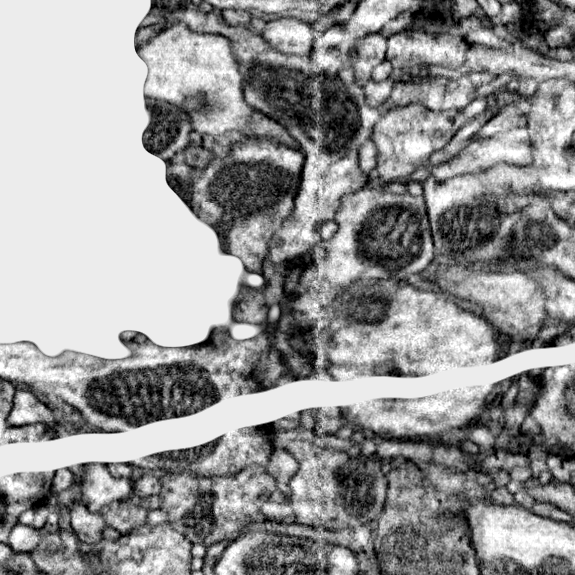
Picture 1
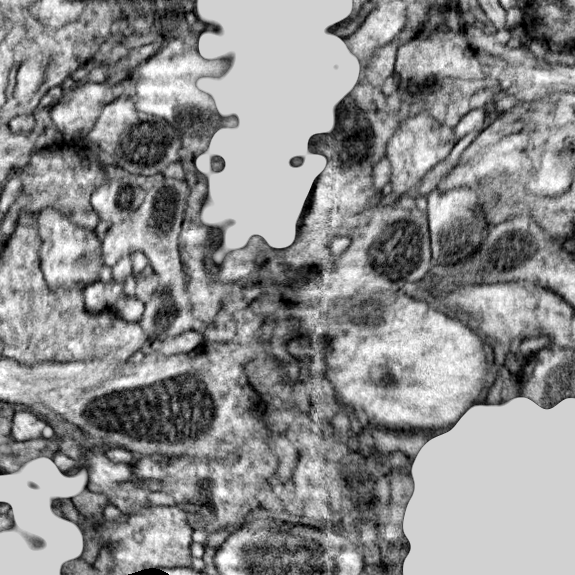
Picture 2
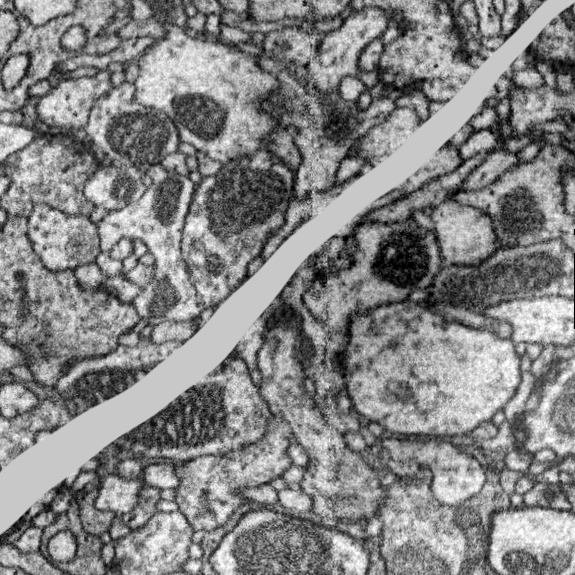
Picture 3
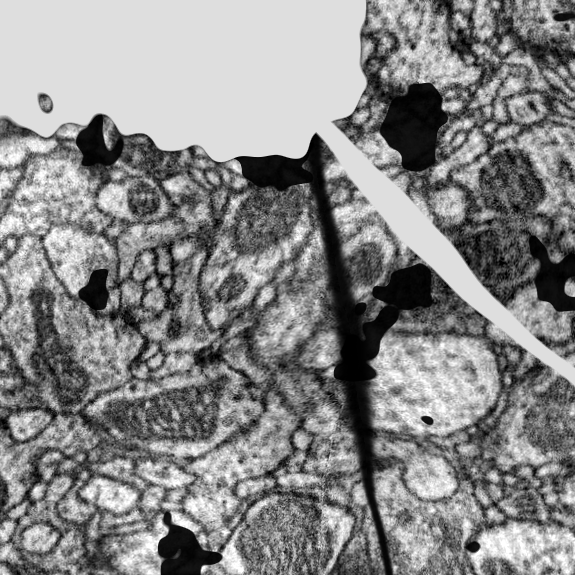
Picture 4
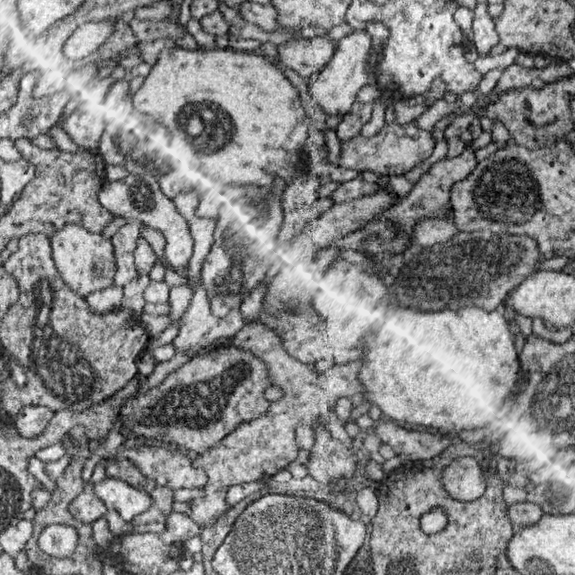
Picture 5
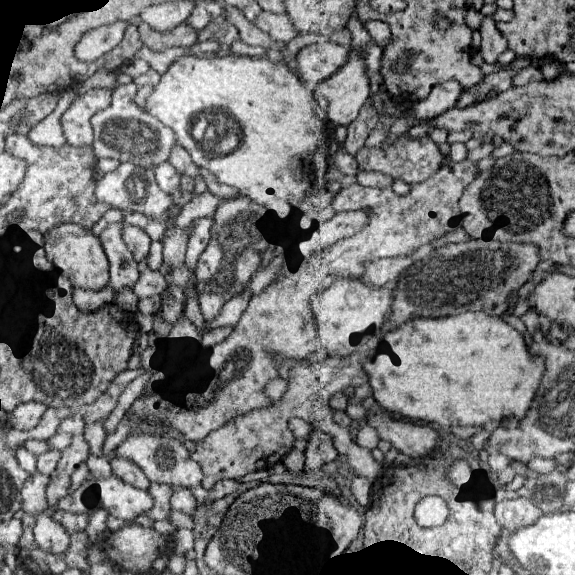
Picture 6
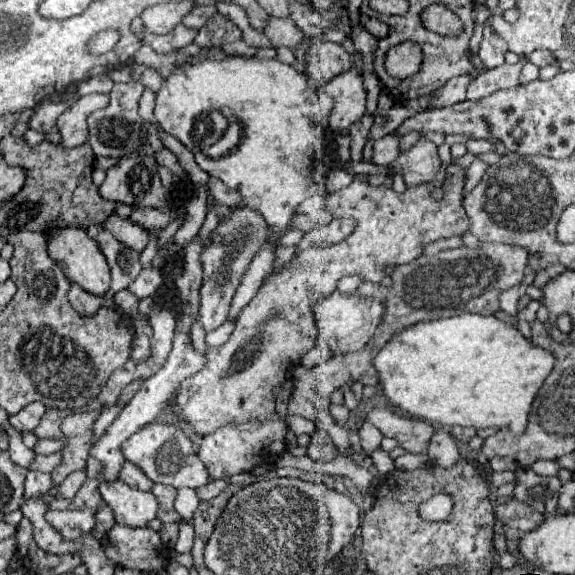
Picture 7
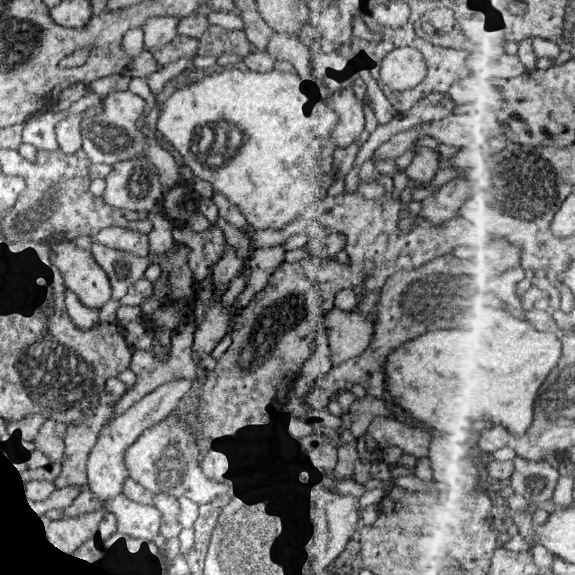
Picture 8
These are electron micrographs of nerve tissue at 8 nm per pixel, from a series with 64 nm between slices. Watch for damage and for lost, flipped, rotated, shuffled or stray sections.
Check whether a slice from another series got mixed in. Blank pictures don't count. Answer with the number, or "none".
none

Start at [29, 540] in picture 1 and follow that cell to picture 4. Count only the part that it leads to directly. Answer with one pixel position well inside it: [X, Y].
[2, 534]

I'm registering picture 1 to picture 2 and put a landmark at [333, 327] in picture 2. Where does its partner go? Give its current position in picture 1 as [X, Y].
[334, 321]

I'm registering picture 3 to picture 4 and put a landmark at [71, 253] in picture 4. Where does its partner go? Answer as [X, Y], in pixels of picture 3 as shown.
[56, 234]

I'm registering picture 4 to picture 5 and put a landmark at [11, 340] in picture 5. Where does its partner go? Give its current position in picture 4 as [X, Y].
[12, 345]

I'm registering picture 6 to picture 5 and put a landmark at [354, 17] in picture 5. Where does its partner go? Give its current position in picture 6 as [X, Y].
[361, 22]

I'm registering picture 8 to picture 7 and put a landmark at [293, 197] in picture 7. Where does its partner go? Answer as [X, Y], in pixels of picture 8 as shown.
[291, 207]

